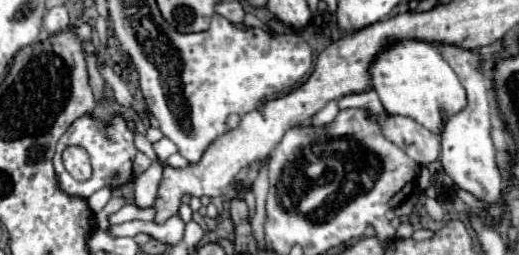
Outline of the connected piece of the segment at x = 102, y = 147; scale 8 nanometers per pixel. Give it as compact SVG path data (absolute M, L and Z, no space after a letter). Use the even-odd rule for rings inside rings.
M82 116L76 122L72 122L72 126L68 128L68 132L60 138L56 154L54 154L54 170L56 170L56 180L58 180L58 188L62 192L66 192L68 196L78 196L82 200L88 200L96 190L104 188L104 186L122 186L126 182L132 180L132 162L136 156L136 146L132 140L132 132L128 128L124 128L124 118L122 116L114 116L110 122L102 122L94 116ZM66 146L84 146L92 158L92 178L86 182L78 182L74 180L64 164L62 164L62 150Z

